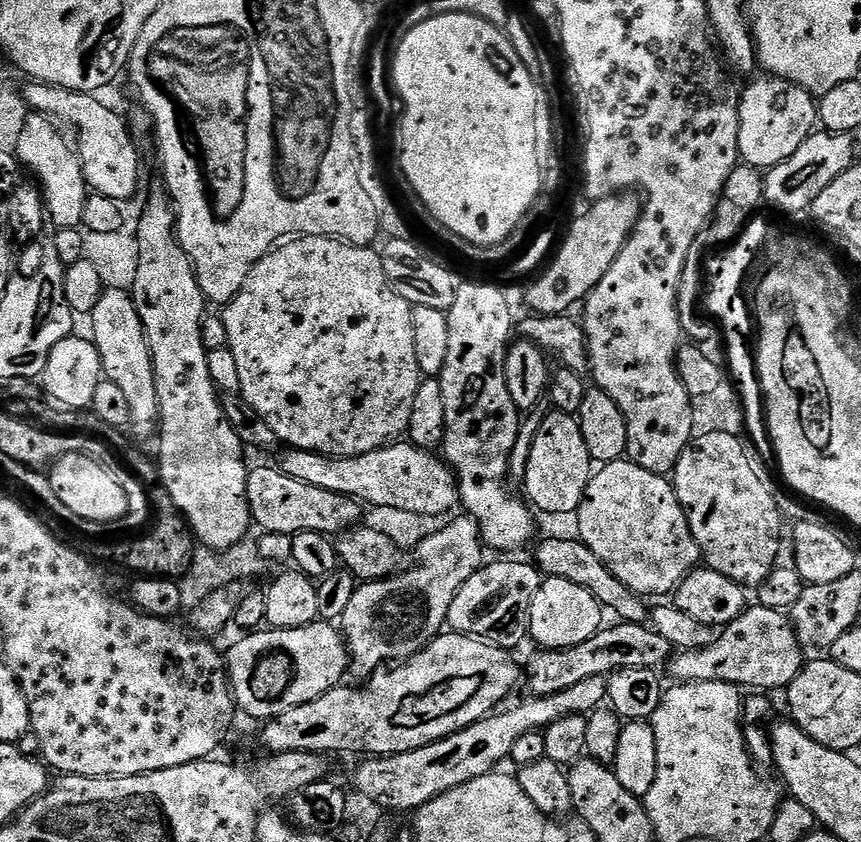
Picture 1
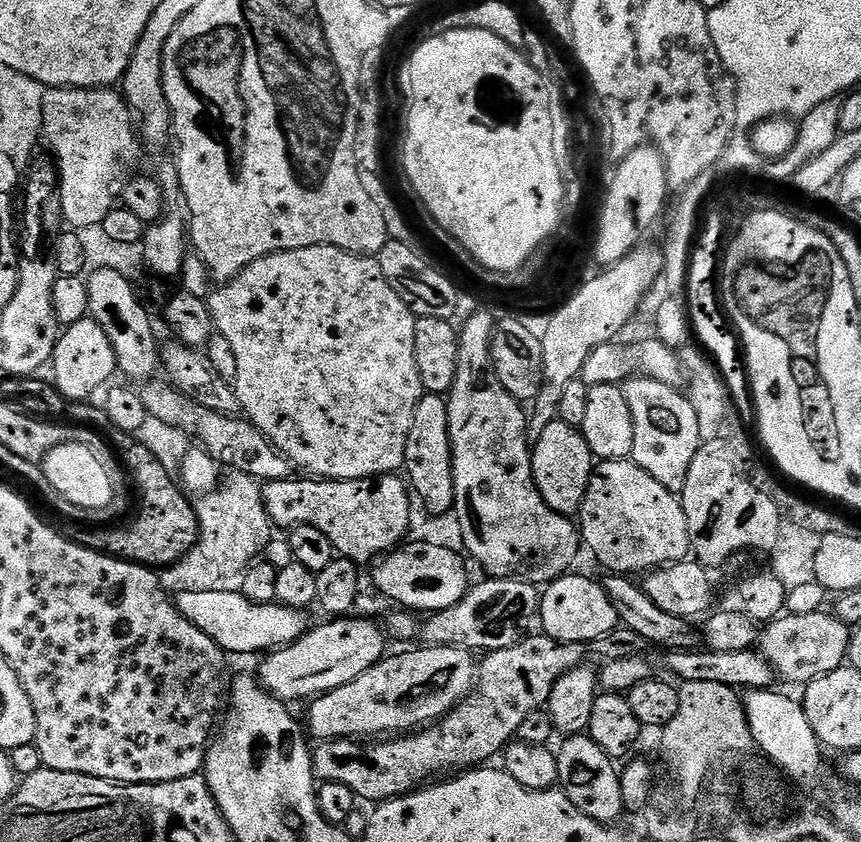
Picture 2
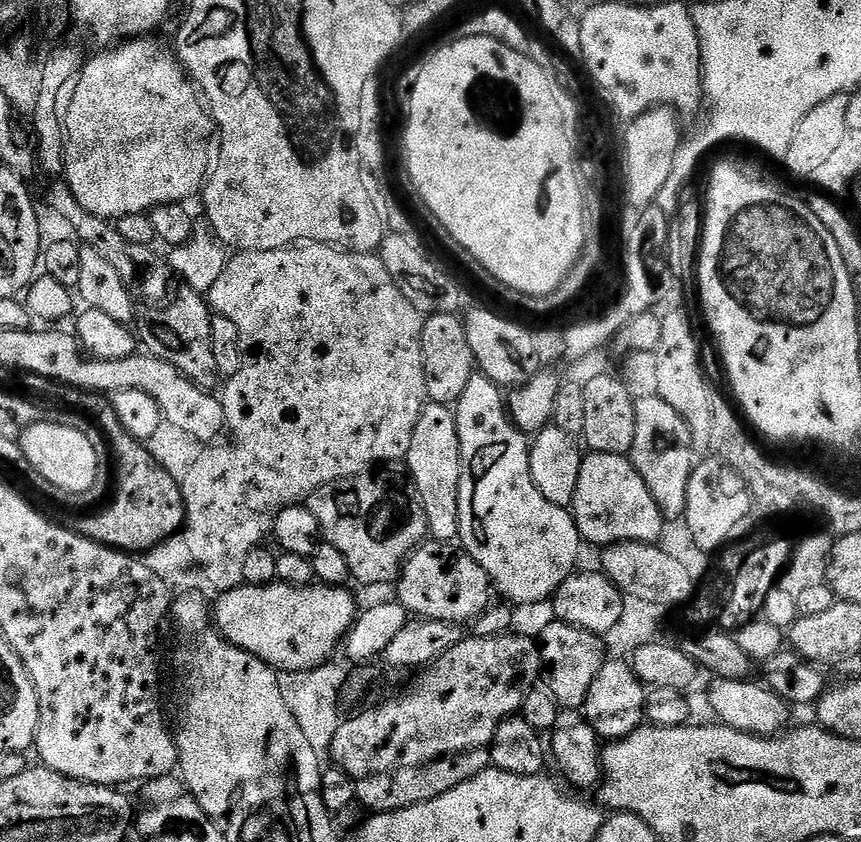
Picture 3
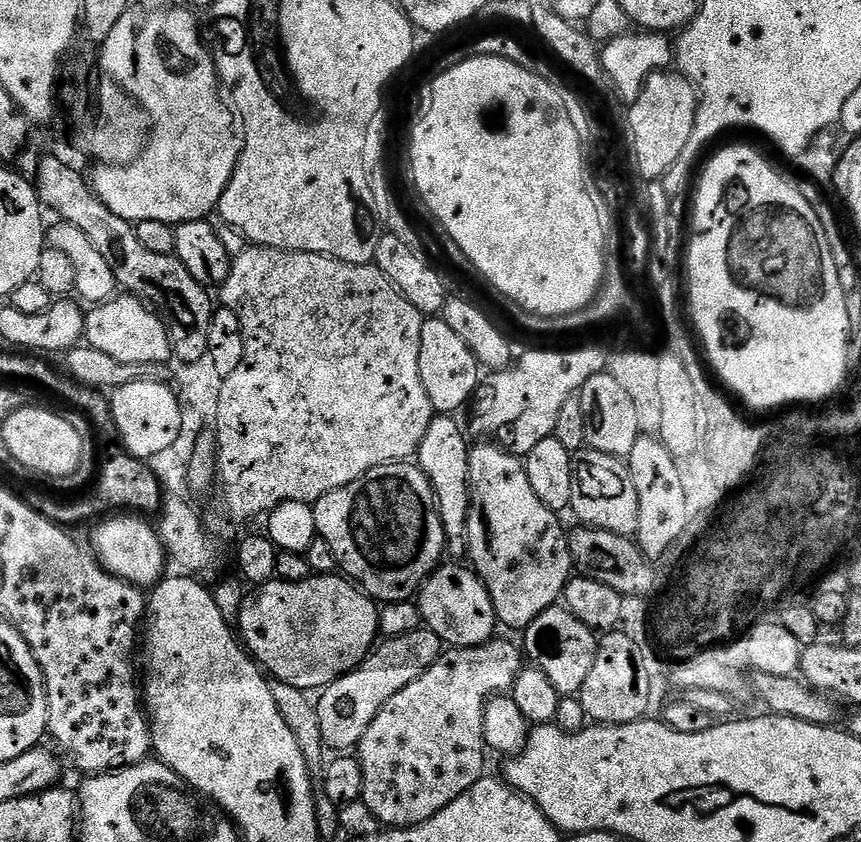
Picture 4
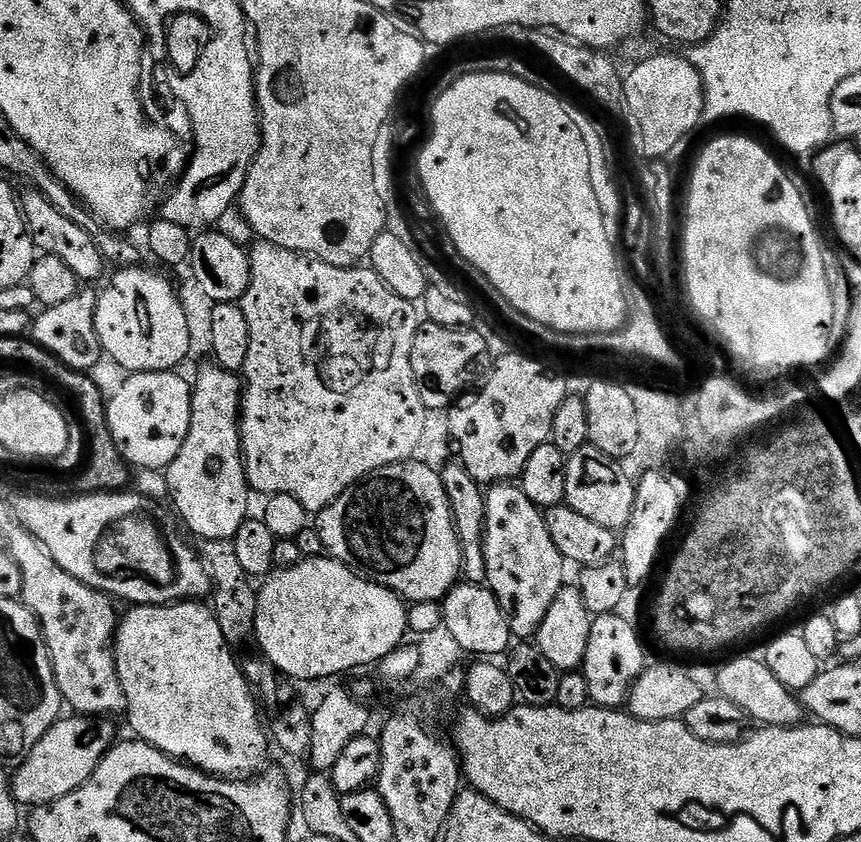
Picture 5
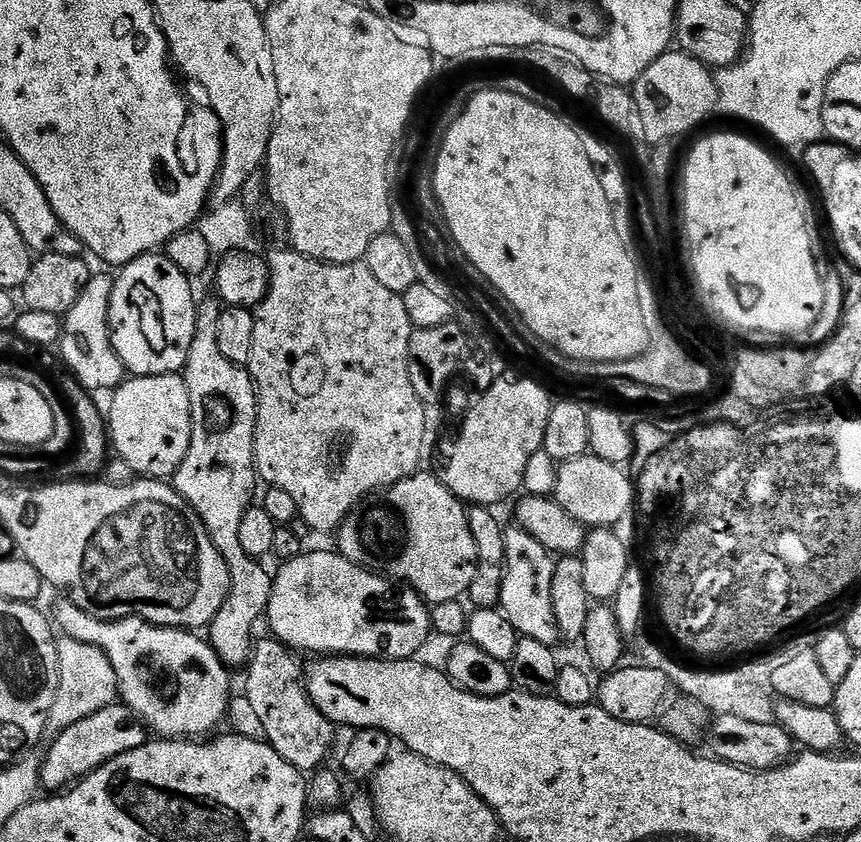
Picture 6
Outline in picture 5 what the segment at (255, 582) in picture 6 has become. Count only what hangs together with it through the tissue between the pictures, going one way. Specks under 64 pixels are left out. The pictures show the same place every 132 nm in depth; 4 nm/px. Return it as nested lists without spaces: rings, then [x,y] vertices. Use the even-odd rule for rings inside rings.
[[[211,366],[204,368],[196,376],[192,389],[192,413],[190,414],[190,430],[186,434],[186,442],[182,442],[182,450],[178,450],[178,458],[166,469],[169,484],[170,504],[176,507],[175,515],[182,521],[189,533],[201,536],[201,541],[233,540],[245,520],[249,519],[248,475],[244,473],[244,449],[240,439],[240,418],[242,415],[242,380],[235,372],[227,372],[225,368]]]

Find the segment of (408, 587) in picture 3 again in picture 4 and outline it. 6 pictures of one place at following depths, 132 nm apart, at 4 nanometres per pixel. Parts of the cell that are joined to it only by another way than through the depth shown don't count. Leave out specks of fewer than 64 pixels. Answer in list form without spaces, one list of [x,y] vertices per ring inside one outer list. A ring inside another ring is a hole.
[[[448,562],[436,569],[432,573],[430,579],[424,583],[423,588],[418,593],[418,607],[420,609],[421,621],[434,634],[438,634],[438,638],[448,646],[453,648],[476,648],[480,644],[486,644],[493,639],[495,628],[498,628],[496,611],[494,610],[494,602],[490,598],[488,588],[483,580],[476,575],[471,567],[465,566],[460,562]]]

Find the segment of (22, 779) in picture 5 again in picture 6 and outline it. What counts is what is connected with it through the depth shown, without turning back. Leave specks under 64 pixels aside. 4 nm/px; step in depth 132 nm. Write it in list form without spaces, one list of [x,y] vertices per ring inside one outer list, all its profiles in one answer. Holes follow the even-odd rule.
[[[117,702],[98,710],[98,714],[90,714],[90,718],[82,718],[82,722],[74,722],[66,730],[55,733],[48,753],[42,756],[40,766],[40,782],[48,790],[64,790],[75,785],[106,762],[126,754],[130,750],[138,750],[138,746],[147,744],[150,739],[149,729],[127,708],[123,702]]]

